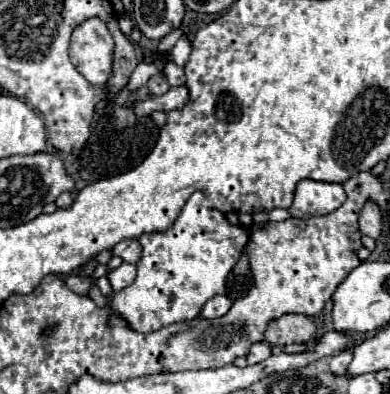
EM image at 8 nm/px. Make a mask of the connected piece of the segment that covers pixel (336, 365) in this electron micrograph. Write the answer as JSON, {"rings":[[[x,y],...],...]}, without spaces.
{"rings":[[[343,351],[343,353],[335,355],[335,357],[331,359],[331,373],[333,373],[333,375],[341,375],[341,377],[347,377],[347,367],[349,367],[351,359],[353,359],[351,351]]]}

